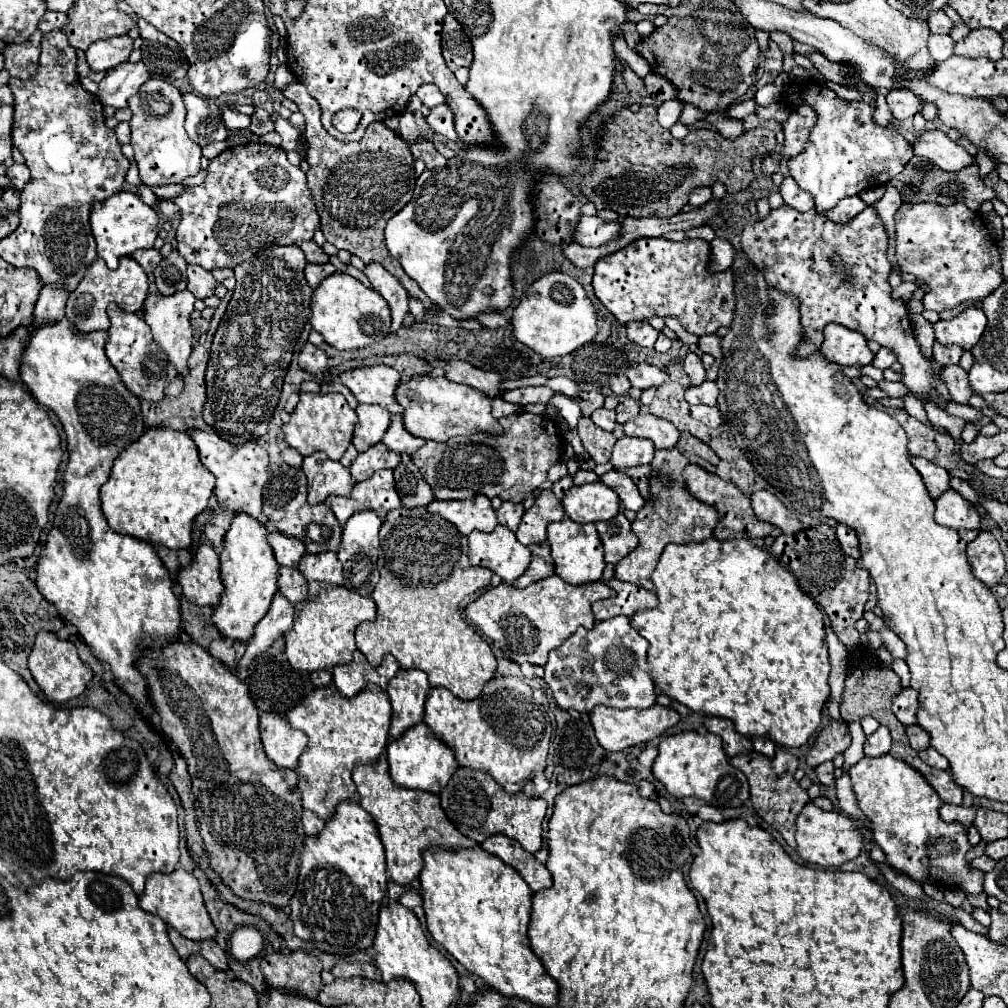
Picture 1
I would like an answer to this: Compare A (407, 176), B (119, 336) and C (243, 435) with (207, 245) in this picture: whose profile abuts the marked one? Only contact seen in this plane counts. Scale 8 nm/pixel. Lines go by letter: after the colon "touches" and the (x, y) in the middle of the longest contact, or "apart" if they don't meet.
A: touches (312, 200)
B: apart
C: touches (263, 248)

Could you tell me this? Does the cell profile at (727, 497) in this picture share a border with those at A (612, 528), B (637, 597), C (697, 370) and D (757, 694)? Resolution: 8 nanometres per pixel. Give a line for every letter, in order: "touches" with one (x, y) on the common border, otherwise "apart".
A: apart
B: apart
C: apart
D: touches (732, 539)

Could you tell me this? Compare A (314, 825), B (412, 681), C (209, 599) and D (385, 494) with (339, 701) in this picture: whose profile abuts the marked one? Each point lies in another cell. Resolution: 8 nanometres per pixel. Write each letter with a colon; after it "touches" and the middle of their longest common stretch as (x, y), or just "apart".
A: touches (315, 814)
B: touches (391, 712)
C: apart
D: apart

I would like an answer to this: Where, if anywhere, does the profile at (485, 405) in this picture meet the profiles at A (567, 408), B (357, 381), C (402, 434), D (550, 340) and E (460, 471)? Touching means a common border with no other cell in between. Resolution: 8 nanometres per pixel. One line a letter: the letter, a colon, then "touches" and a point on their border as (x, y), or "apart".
A: apart
B: touches (395, 397)
C: touches (408, 431)
D: apart
E: touches (469, 435)

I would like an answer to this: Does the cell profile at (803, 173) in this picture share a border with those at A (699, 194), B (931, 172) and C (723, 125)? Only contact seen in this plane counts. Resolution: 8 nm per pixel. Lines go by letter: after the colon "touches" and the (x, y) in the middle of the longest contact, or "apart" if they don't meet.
A: apart
B: touches (901, 170)
C: apart

